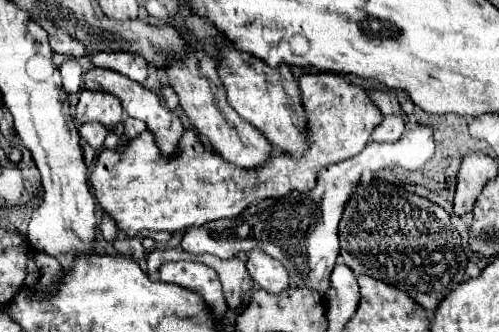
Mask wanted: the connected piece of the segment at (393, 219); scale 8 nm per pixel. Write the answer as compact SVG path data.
M373 181L357 185L355 193L349 197L345 205L345 217L341 217L339 225L339 243L341 243L341 257L343 263L353 269L355 275L369 275L397 289L405 291L417 303L421 303L429 313L435 313L437 305L447 297L457 285L465 281L467 269L467 255L463 251L461 235L451 225L447 211L425 197L419 197L411 191L405 191L399 185L389 181Z

